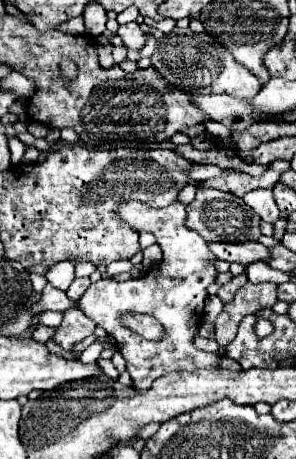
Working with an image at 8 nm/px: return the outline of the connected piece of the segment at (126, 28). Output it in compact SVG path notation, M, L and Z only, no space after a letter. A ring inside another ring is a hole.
M136 21L126 23L126 25L120 25L118 35L122 37L122 41L124 41L124 45L128 49L142 49L144 47L144 41L146 39L144 39L144 33L140 31L140 25Z

